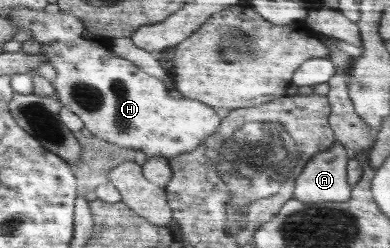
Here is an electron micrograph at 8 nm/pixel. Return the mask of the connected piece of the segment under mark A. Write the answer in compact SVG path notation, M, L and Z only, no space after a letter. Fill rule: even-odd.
M335 142L326 151L314 154L297 179L294 199L304 203L346 202L350 199L350 183L346 182L346 150L342 144Z

